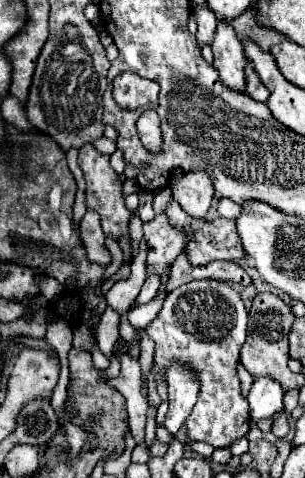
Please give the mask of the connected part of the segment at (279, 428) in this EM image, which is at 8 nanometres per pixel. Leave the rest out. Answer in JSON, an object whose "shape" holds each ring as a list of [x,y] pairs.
{"shape":[[[281,412],[281,414],[277,416],[277,420],[273,422],[271,432],[273,432],[277,438],[285,438],[285,436],[287,436],[287,430],[289,430],[289,422],[287,422],[285,412]]]}

